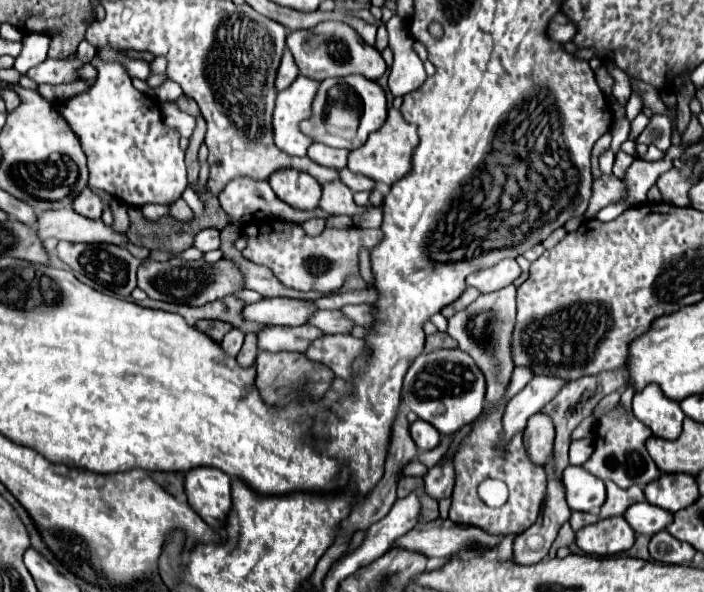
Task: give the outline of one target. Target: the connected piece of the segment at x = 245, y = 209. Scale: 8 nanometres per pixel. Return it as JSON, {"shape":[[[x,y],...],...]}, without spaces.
{"shape":[[[250,178],[232,180],[232,184],[228,184],[222,190],[222,196],[218,200],[222,208],[228,212],[228,216],[234,220],[240,220],[242,216],[256,212],[264,212],[270,218],[286,222],[304,222],[315,217],[327,220],[330,216],[320,208],[317,208],[316,212],[294,212],[294,208],[278,200],[268,182]]]}

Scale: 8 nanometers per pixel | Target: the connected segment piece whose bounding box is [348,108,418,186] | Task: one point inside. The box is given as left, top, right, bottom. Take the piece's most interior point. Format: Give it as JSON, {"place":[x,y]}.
{"place":[386,157]}

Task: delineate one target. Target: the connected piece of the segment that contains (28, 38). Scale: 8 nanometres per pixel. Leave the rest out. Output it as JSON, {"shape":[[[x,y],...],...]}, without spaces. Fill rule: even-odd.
{"shape":[[[26,34],[22,38],[22,54],[16,58],[14,68],[20,74],[26,74],[30,68],[38,66],[40,62],[46,60],[48,56],[48,46],[50,46],[50,36],[42,36],[42,34]]]}

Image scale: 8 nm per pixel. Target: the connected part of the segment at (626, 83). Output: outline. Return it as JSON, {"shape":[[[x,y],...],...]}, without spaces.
{"shape":[[[606,64],[606,68],[610,70],[610,74],[614,76],[614,90],[612,90],[612,96],[618,104],[626,104],[630,94],[632,94],[632,88],[630,88],[630,78],[626,76],[626,72],[618,72],[618,68],[612,68],[612,64]]]}

